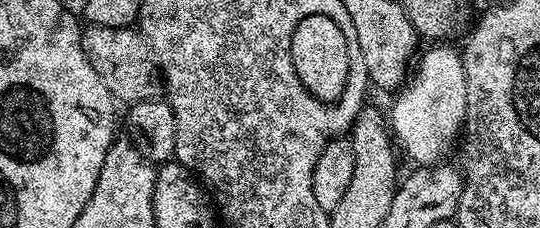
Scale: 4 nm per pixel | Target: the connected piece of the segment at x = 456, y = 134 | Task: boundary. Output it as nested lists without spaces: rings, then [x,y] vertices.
[[[439,42],[427,53],[418,57],[413,68],[413,75],[398,89],[395,101],[389,108],[389,128],[394,139],[403,147],[403,152],[415,166],[434,166],[444,159],[443,156],[451,148],[451,143],[460,139],[467,118],[467,95],[465,94],[465,70],[463,57],[458,51],[451,49],[447,42]]]

